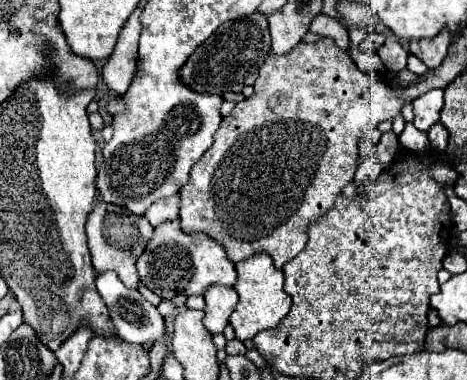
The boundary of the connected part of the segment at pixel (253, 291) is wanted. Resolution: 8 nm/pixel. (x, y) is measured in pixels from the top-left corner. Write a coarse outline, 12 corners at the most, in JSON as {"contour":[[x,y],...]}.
{"contour":[[264,253],[236,263],[236,339],[280,325],[284,273]]}

